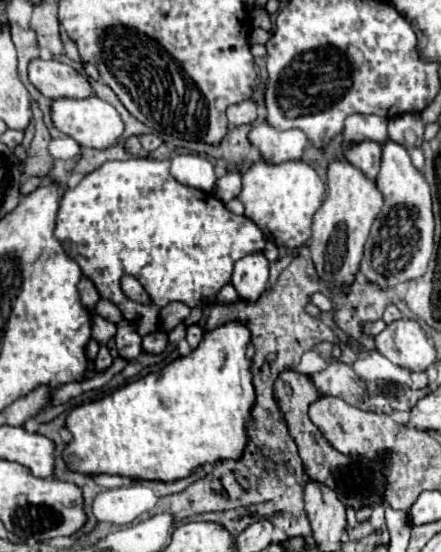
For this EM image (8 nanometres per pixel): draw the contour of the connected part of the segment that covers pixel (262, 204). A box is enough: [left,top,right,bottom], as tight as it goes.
[238,158,326,248]

